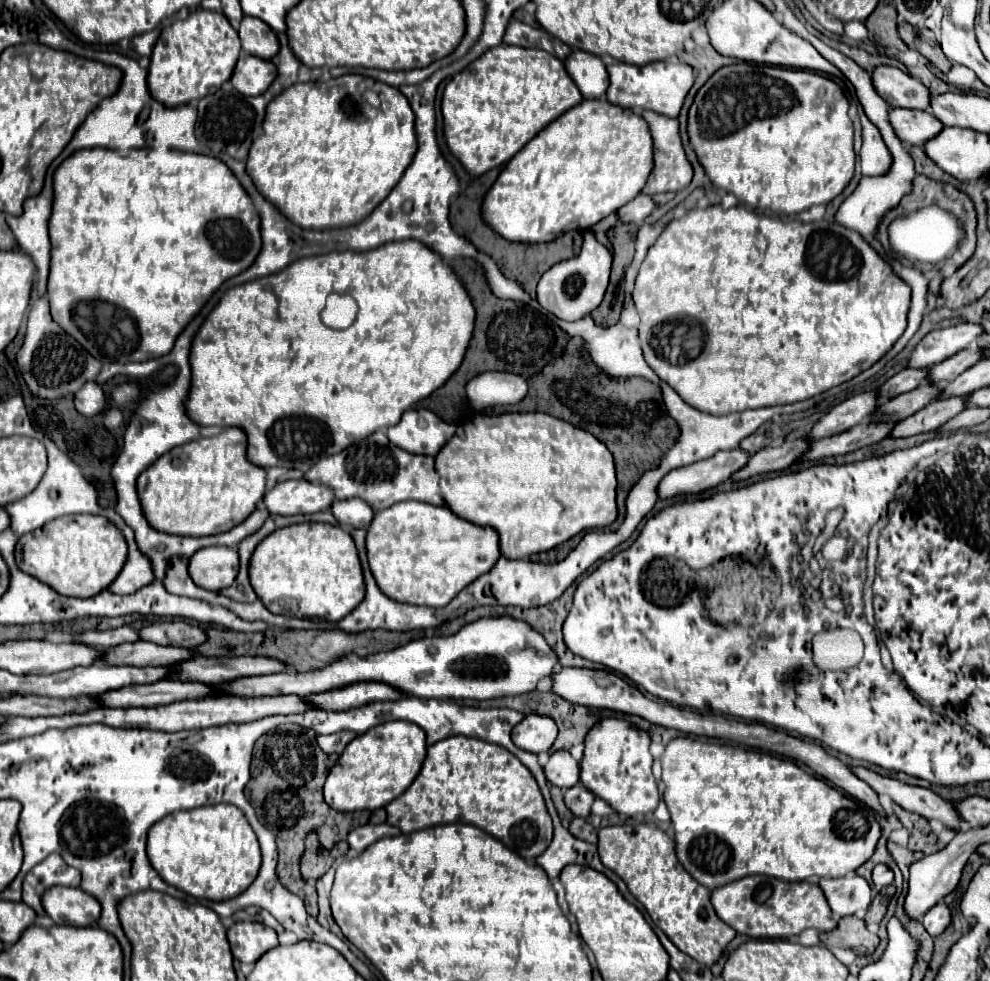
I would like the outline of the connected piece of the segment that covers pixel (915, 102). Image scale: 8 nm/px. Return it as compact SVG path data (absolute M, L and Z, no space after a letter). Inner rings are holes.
M893 66L875 68L873 86L877 94L893 108L929 112L929 98L931 98L929 88L899 68Z

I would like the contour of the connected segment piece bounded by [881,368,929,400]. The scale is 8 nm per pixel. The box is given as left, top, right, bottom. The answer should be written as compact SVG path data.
M907 368L901 370L899 374L895 374L893 378L889 378L883 386L881 386L881 396L883 400L895 398L899 394L905 394L909 390L915 390L917 386L921 386L925 382L925 372L929 368Z

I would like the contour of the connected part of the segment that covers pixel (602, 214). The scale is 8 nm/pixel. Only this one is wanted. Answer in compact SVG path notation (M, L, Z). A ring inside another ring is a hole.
M583 100L553 124L541 130L499 174L485 196L483 216L493 230L507 240L549 242L567 230L587 230L617 212L629 200L641 194L649 172L653 170L653 138L643 116L609 104L607 100Z

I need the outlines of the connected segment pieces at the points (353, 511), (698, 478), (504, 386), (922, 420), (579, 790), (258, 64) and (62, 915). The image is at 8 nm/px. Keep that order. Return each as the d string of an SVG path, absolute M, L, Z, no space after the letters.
M341 500L341 502L333 502L331 512L335 514L337 522L341 526L355 526L355 528L367 528L373 522L373 508L369 508L369 504L365 504L365 500Z
M733 448L733 450L721 450L715 456L695 462L691 466L675 468L661 480L657 488L659 498L671 498L687 492L697 494L711 486L717 486L719 482L729 480L733 472L739 472L741 468L745 468L749 458L751 456L747 454L747 450Z
M505 370L485 371L467 384L467 396L475 410L515 404L527 394L527 380Z
M965 394L965 396L951 396L949 400L935 400L935 402L927 404L925 408L921 408L919 412L915 412L913 416L901 420L893 428L891 436L893 438L899 438L899 436L903 438L903 436L913 436L913 434L937 430L947 420L955 418L961 410L965 410L965 400L969 400L969 394Z
M577 784L577 786L573 786L573 788L569 788L565 792L565 804L567 804L567 808L575 816L581 816L581 818L589 816L593 800L595 800L595 796L583 784Z
M257 56L239 58L233 72L233 86L243 96L263 94L277 78L277 66L271 60L261 60Z
M55 886L43 894L43 906L55 924L93 926L101 916L101 904L81 888Z

